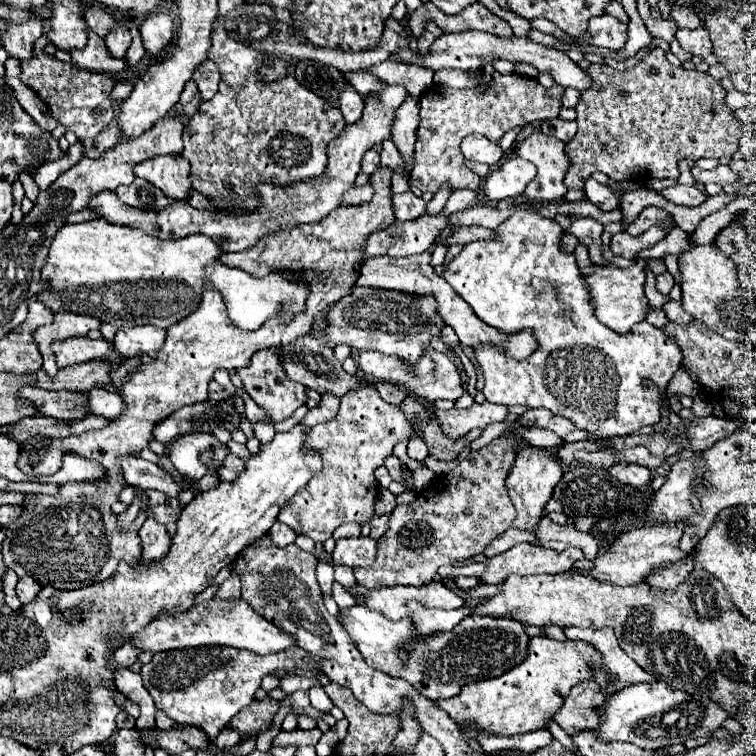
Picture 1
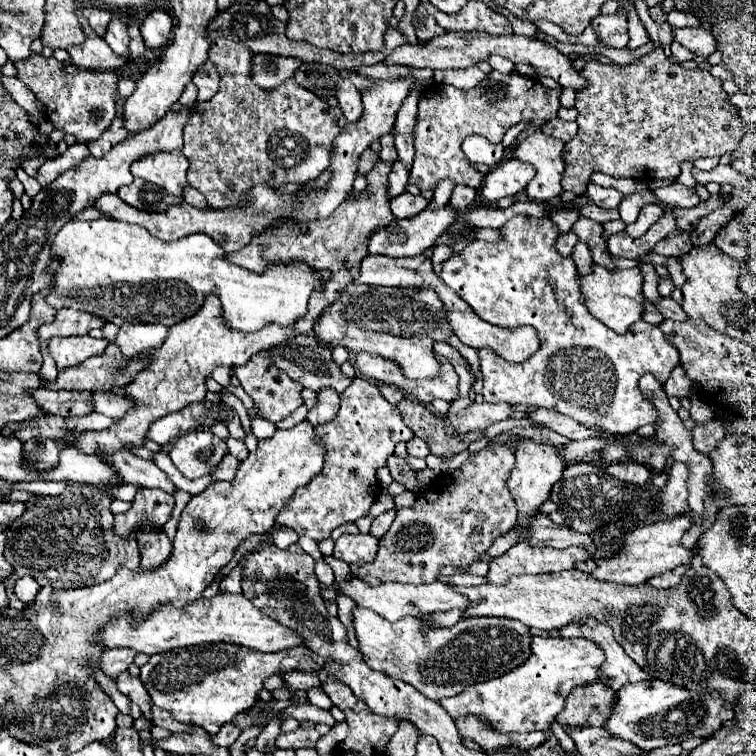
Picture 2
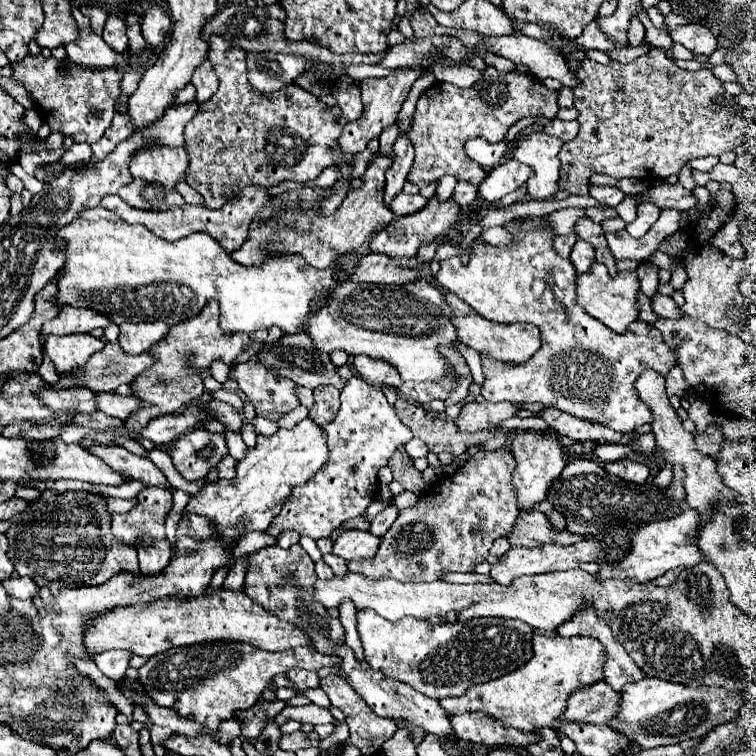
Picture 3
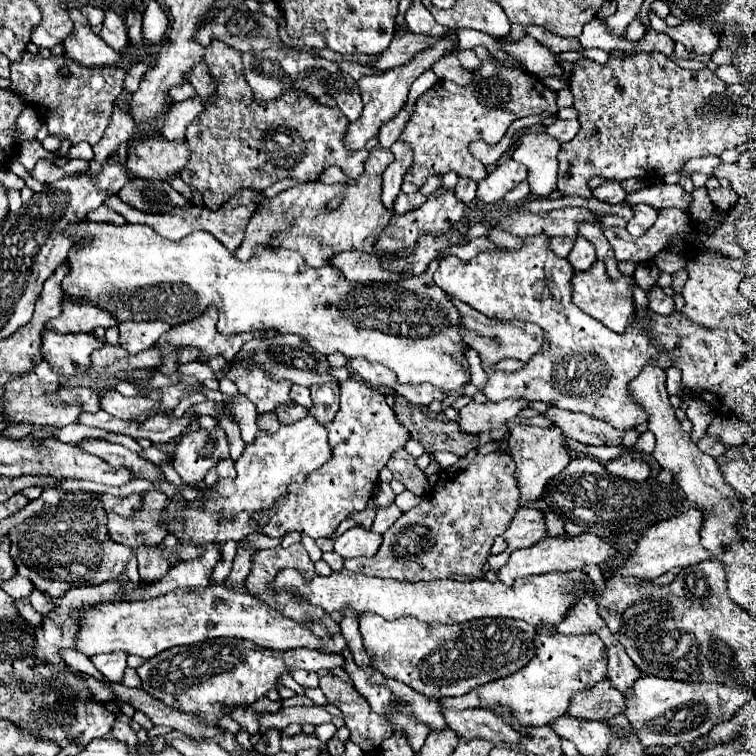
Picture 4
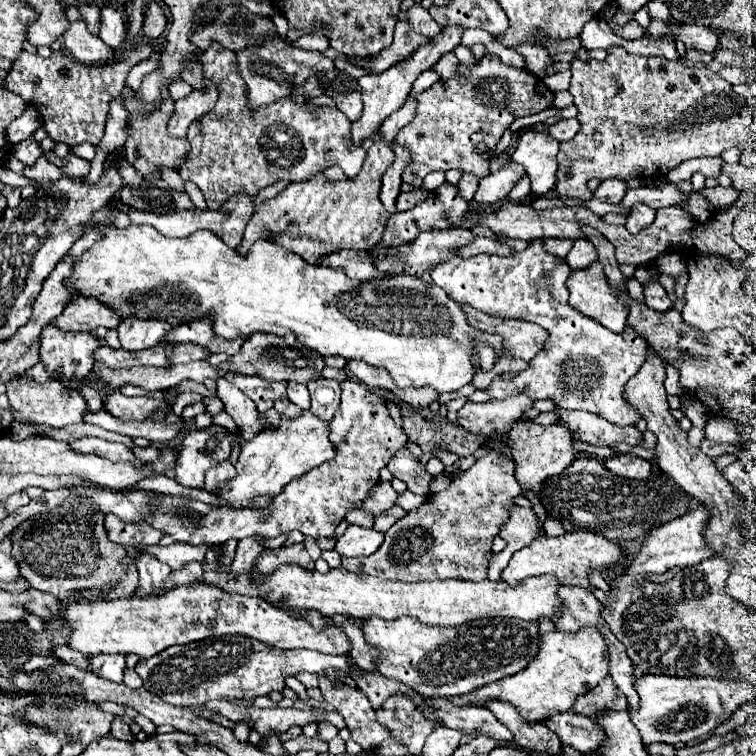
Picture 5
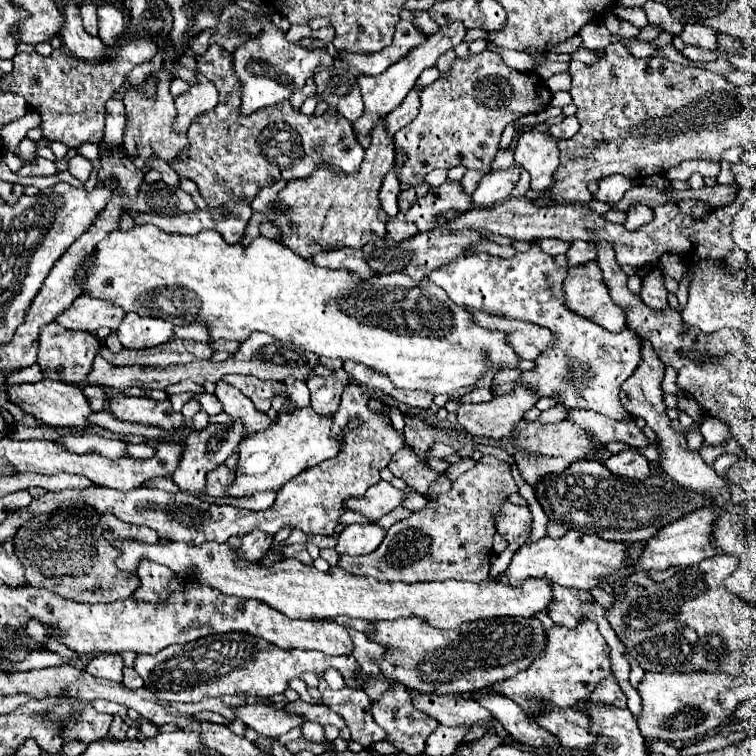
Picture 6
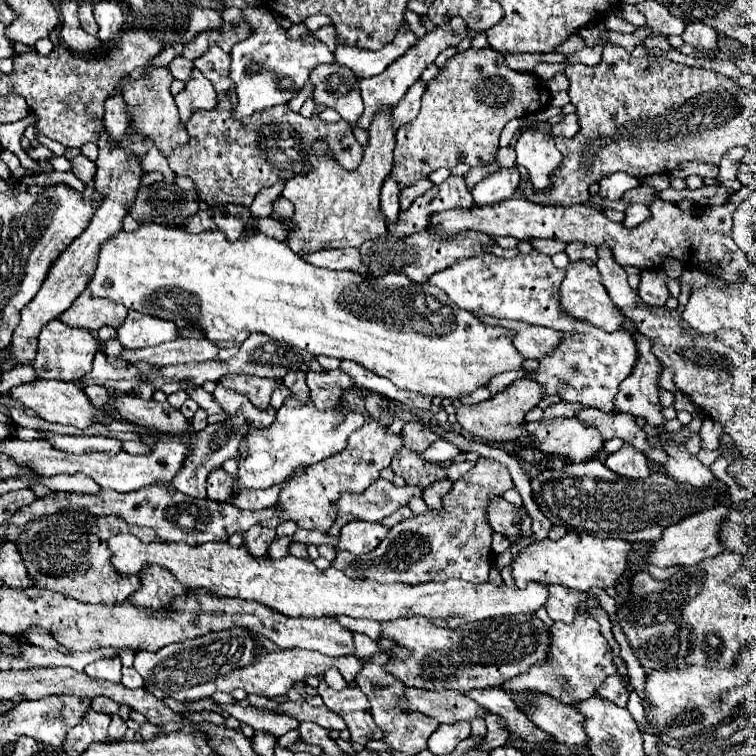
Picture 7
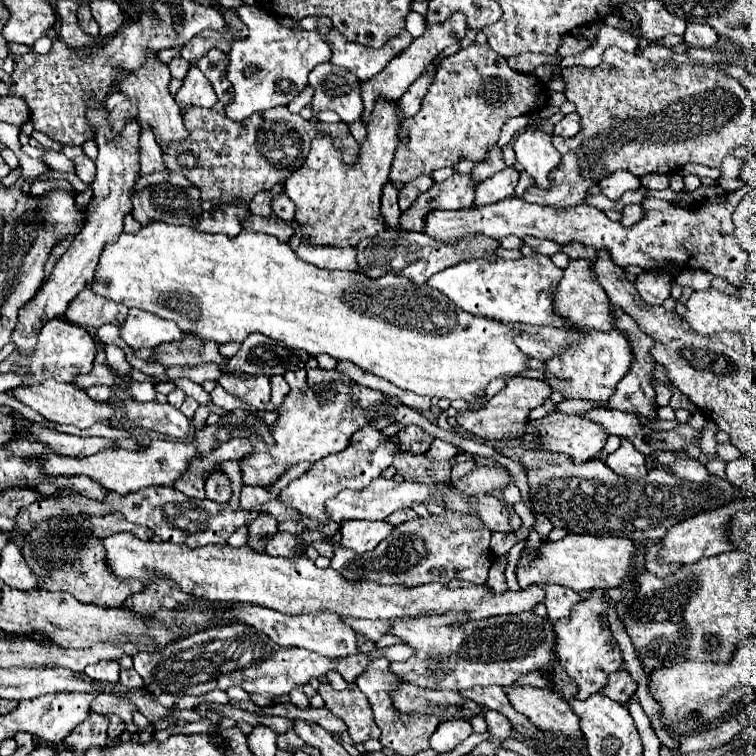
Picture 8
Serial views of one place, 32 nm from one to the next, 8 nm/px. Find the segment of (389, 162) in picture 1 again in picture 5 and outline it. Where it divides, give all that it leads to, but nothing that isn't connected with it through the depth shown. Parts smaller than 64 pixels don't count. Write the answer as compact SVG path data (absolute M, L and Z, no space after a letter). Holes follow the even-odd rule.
M408 98L406 104L404 104L396 114L392 114L392 116L380 126L380 136L382 136L382 140L384 140L388 146L394 144L396 134L410 122L412 114L416 114L416 98L414 98L414 100Z

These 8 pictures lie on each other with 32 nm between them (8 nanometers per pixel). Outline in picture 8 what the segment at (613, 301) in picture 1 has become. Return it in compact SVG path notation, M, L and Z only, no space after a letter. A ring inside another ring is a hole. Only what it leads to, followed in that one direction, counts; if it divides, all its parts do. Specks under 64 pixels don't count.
M570 260L570 264L566 266L564 278L556 290L556 312L560 312L560 316L566 316L566 320L572 320L572 324L580 324L586 328L596 328L602 332L612 332L616 328L610 298L606 296L604 288L600 288L592 264L586 260Z

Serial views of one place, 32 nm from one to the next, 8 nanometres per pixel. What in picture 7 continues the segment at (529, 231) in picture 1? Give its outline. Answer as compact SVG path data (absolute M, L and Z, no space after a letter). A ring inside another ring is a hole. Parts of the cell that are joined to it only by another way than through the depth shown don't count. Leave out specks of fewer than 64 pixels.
M532 250L528 254L518 254L512 260L504 260L492 254L472 256L458 260L456 264L434 272L428 282L442 288L448 298L474 314L488 314L506 320L522 320L528 324L548 326L564 334L562 342L544 358L536 372L524 376L542 386L548 396L558 394L564 402L578 402L586 408L598 408L606 414L618 414L614 406L620 380L630 376L636 360L638 348L632 332L604 332L588 322L576 320L560 306L560 282L564 280L564 270L554 268L552 258Z

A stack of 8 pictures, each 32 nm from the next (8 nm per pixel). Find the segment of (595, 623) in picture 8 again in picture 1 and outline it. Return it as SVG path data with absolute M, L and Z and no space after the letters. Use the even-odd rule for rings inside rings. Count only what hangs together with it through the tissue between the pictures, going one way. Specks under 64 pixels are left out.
M536 636L528 640L528 656L522 664L498 678L466 684L460 694L436 702L436 706L444 710L460 728L464 728L470 738L476 738L480 732L494 736L534 732L546 728L546 720L550 720L552 712L560 708L560 700L568 696L572 686L580 684L580 680L592 678L590 664L598 660L600 654L586 642L558 642L546 636Z

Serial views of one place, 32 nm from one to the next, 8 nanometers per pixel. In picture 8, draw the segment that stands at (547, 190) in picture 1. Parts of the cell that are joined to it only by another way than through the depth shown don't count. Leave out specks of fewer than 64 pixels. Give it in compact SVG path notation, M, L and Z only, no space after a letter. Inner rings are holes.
M524 130L518 134L514 142L516 162L524 166L524 170L534 178L538 188L548 188L548 174L560 164L562 156L552 146L552 136L540 130Z

